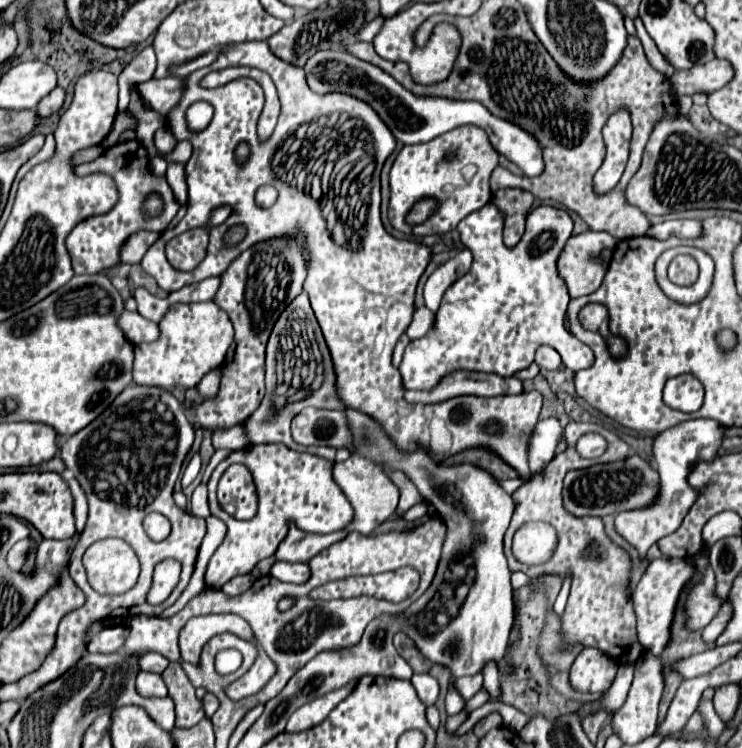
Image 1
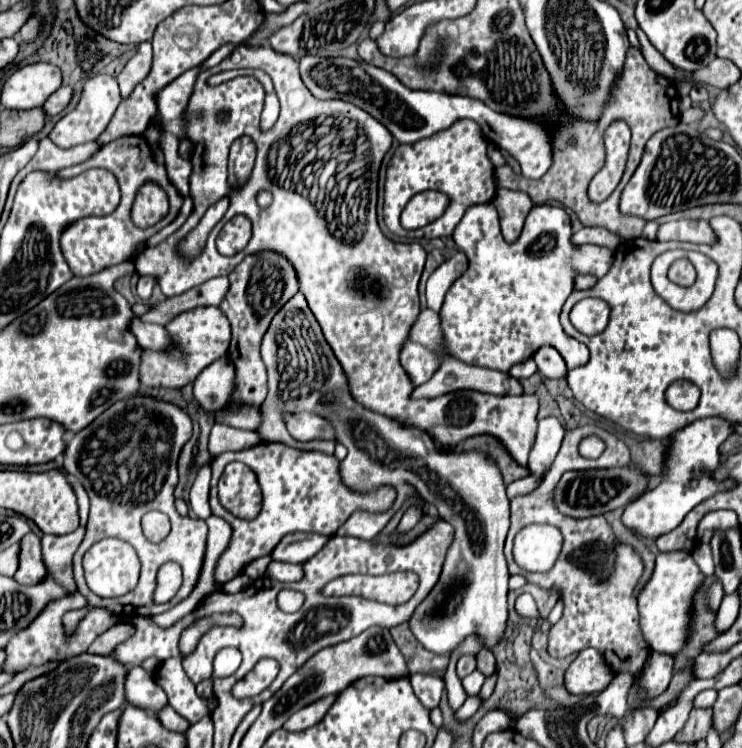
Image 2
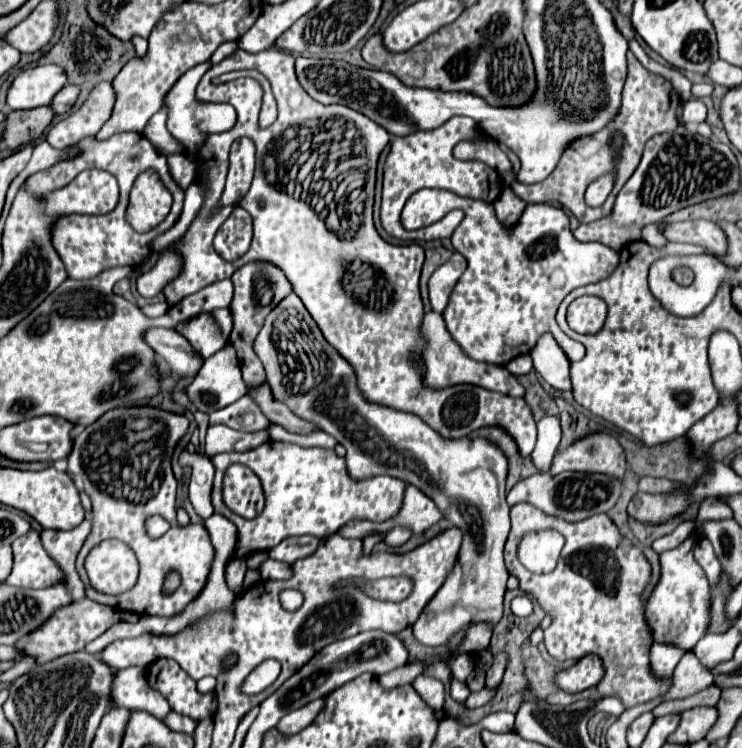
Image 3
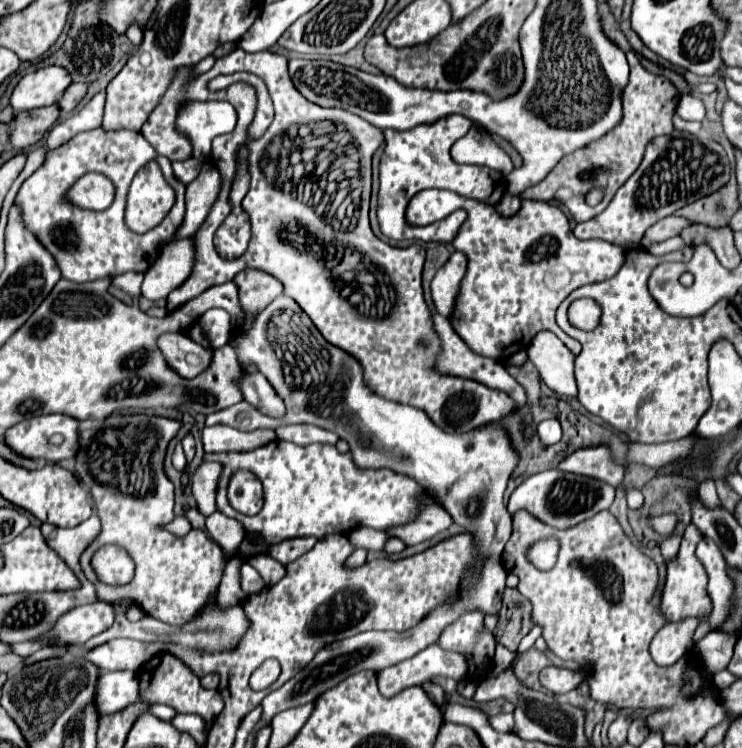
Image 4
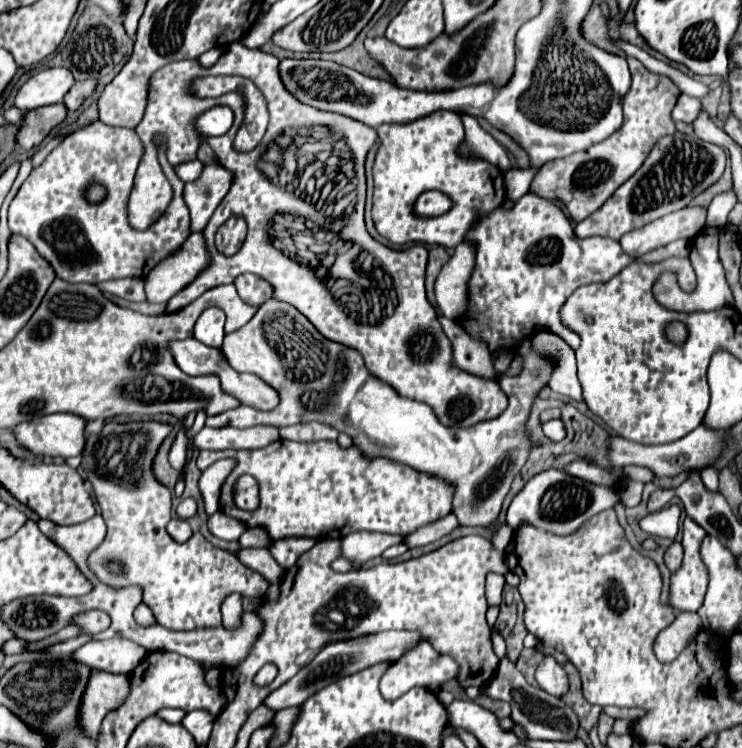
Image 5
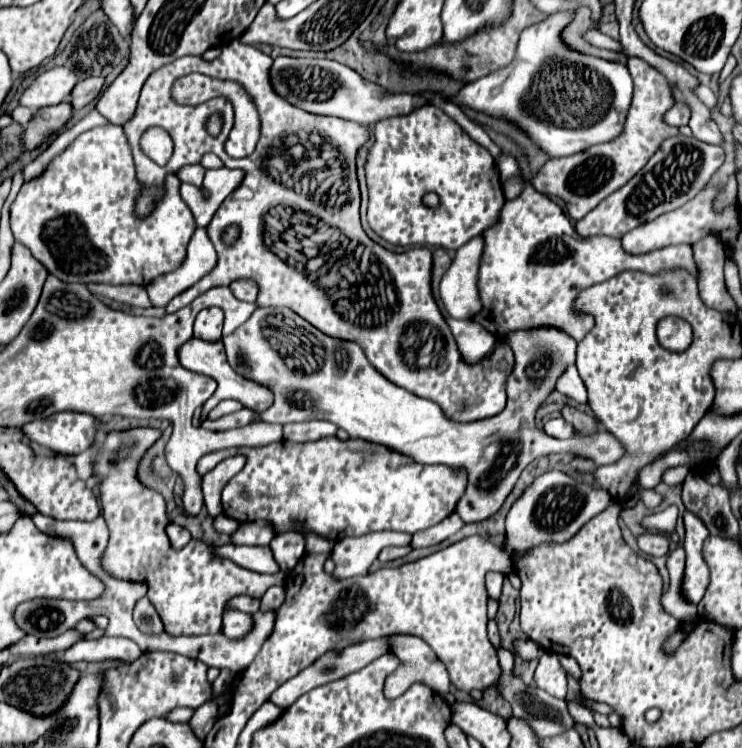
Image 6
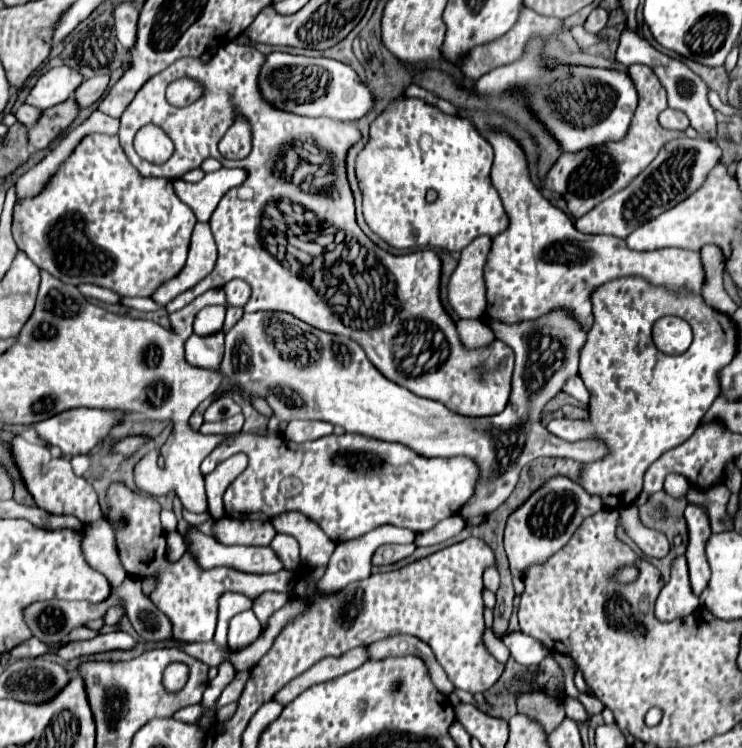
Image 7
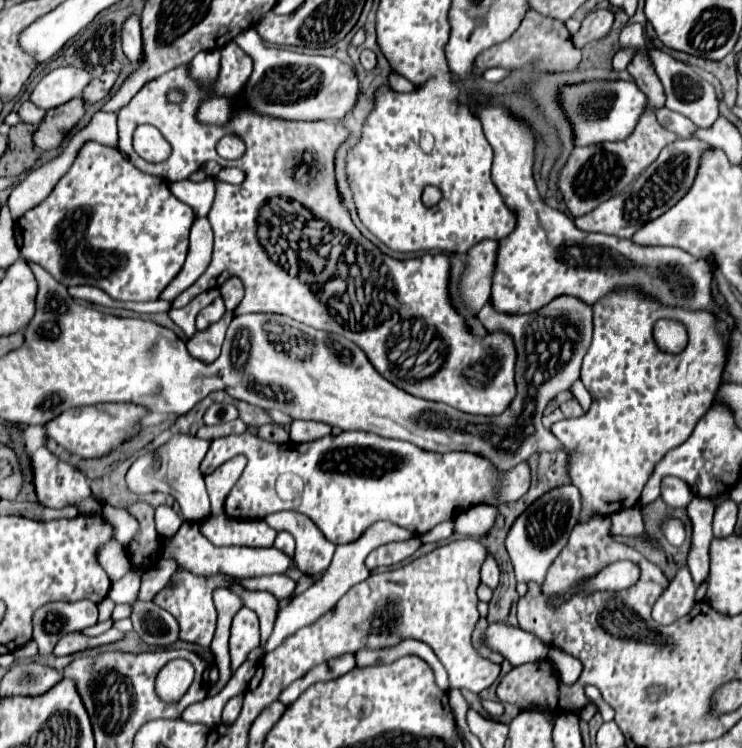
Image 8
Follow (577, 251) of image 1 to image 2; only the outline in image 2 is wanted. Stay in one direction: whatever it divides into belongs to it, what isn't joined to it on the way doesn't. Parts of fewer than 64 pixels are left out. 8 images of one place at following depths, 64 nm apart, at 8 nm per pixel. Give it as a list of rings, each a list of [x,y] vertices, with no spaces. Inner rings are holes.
[[[582,228],[572,236],[572,244],[596,244],[596,246],[606,246],[610,250],[618,248],[620,242],[622,238],[608,232],[606,228]],[[578,274],[574,278],[574,290],[584,290],[584,288],[592,288],[598,282],[598,278],[594,278],[592,274]]]

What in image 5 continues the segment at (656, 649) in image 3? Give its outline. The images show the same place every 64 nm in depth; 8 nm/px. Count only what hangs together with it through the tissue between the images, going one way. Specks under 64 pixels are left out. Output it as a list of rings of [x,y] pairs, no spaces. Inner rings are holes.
[[[692,612],[678,614],[676,620],[664,628],[654,640],[654,654],[660,662],[672,662],[700,632],[700,616]]]

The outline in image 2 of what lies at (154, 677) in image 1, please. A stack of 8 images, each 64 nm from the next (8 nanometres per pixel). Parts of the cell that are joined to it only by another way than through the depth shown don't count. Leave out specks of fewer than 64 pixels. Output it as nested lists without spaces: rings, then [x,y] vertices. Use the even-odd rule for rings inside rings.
[[[134,666],[128,672],[126,696],[128,696],[130,704],[140,706],[140,708],[150,710],[150,712],[158,712],[168,702],[166,692],[156,684],[154,676],[148,674],[140,666]]]

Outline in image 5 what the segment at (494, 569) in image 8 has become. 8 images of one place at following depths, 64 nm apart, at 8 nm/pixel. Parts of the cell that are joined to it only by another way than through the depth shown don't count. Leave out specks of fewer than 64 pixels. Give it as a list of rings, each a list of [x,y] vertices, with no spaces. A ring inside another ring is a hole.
[[[490,572],[486,576],[486,602],[488,606],[500,606],[506,584],[504,575]]]

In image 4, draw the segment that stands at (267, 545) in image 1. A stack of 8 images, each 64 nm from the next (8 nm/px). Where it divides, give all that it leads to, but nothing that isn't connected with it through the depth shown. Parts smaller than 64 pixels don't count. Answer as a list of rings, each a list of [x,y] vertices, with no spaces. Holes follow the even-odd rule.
[[[272,440],[250,452],[226,452],[226,454],[204,454],[208,462],[220,462],[220,488],[228,484],[232,472],[244,468],[254,472],[264,484],[264,508],[258,516],[244,516],[228,504],[224,496],[218,496],[218,512],[242,522],[248,536],[262,538],[266,544],[278,544],[296,536],[324,538],[328,534],[346,534],[358,526],[370,526],[386,530],[388,526],[402,524],[416,514],[418,494],[424,490],[410,478],[398,472],[360,470],[352,464],[350,454],[340,454],[330,444],[298,446],[294,442]]]

